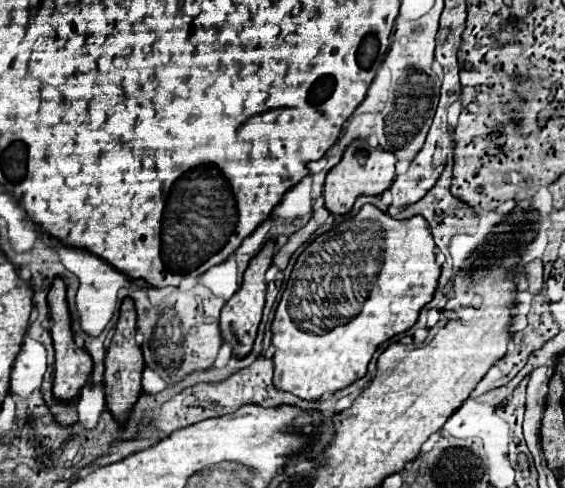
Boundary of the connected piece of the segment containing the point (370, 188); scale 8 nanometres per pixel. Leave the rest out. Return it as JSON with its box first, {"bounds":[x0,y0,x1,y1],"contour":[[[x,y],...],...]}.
{"bounds":[323,141,395,215],"contour":[[[353,141],[341,163],[335,165],[325,179],[325,191],[323,191],[323,199],[325,199],[325,209],[333,215],[347,215],[357,197],[361,195],[383,195],[383,191],[387,191],[391,187],[395,179],[395,157],[389,151],[383,151],[379,147],[371,147],[367,141]]]}

